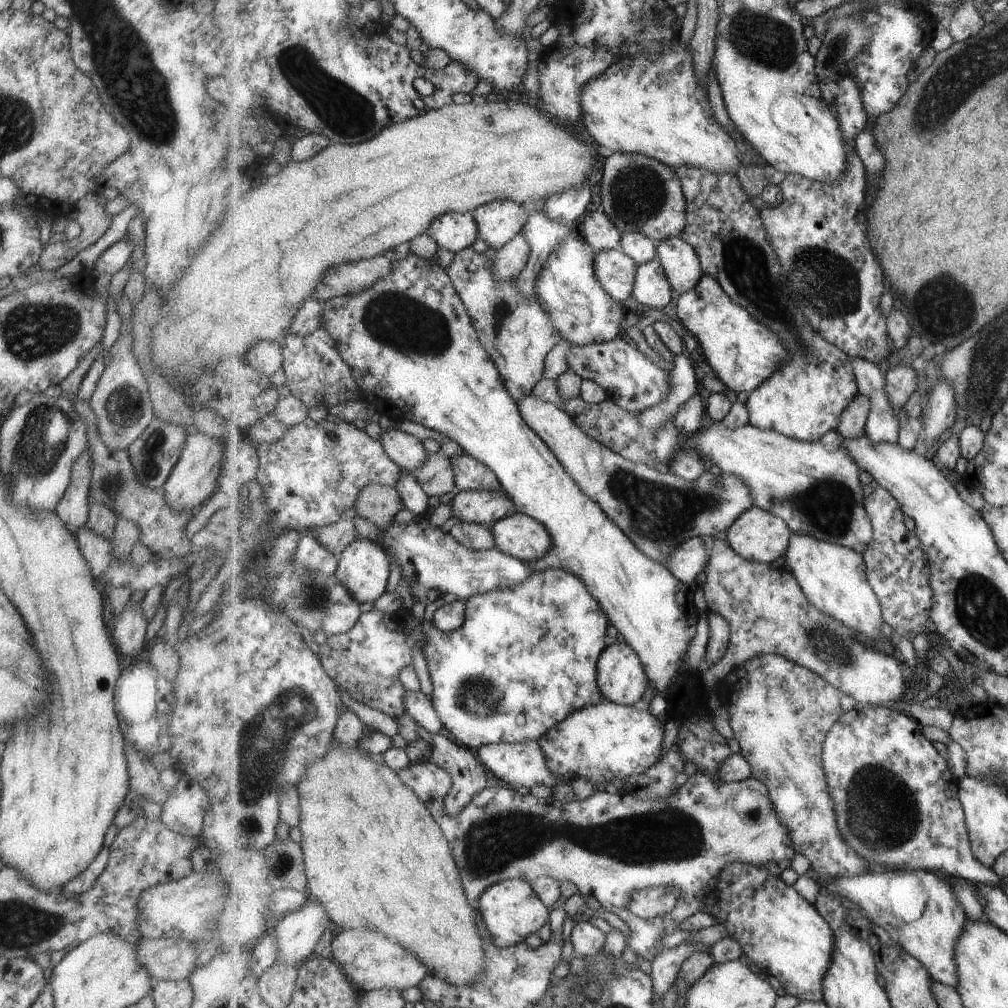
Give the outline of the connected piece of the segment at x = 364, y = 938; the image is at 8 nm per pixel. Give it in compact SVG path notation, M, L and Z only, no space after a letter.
M343 929L332 940L331 957L341 964L347 977L357 985L361 993L379 988L402 991L417 987L432 972L413 950L401 946L396 939L368 929Z

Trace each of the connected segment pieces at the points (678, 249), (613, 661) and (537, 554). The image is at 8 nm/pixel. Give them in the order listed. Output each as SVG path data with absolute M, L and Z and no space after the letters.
M681 236L661 241L657 254L669 283L678 295L692 291L705 275L696 248Z
M621 638L601 654L598 670L601 692L621 705L639 704L651 684L641 656Z
M512 512L492 528L496 548L520 560L537 561L553 544L549 530L527 514Z

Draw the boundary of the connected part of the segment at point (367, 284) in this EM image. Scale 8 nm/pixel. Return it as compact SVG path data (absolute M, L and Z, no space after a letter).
M382 255L361 262L337 264L329 270L329 274L325 274L313 298L329 301L334 297L361 294L363 290L375 286L377 280L385 278L391 272L393 272L393 262Z

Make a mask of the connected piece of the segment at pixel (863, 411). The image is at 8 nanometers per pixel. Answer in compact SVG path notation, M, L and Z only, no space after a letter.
M859 393L845 409L838 431L845 439L859 438L866 434L866 426L872 410L872 398Z

